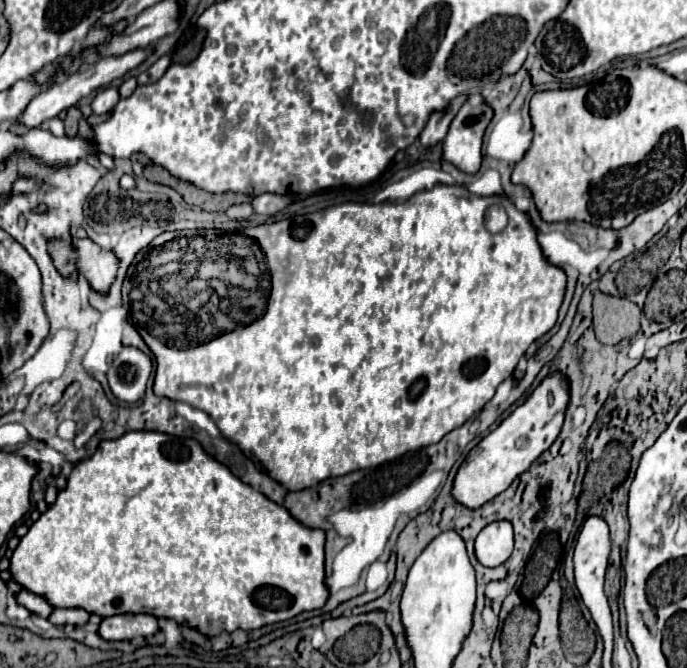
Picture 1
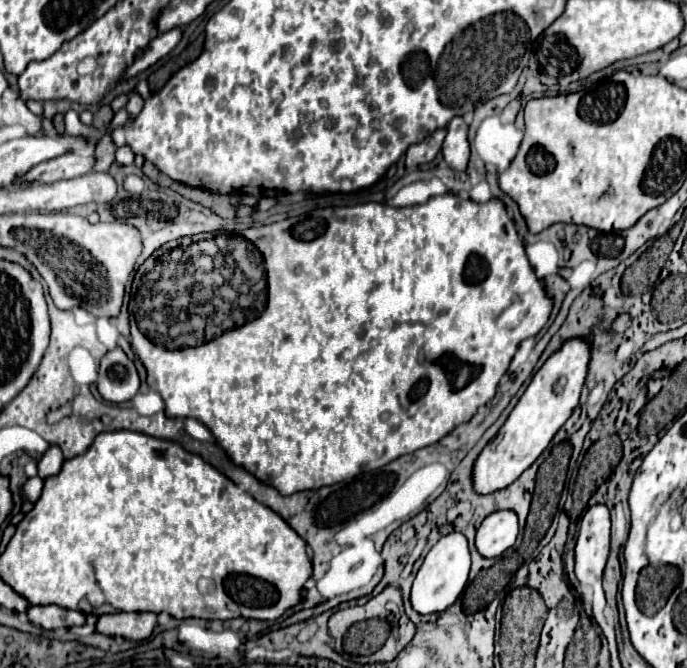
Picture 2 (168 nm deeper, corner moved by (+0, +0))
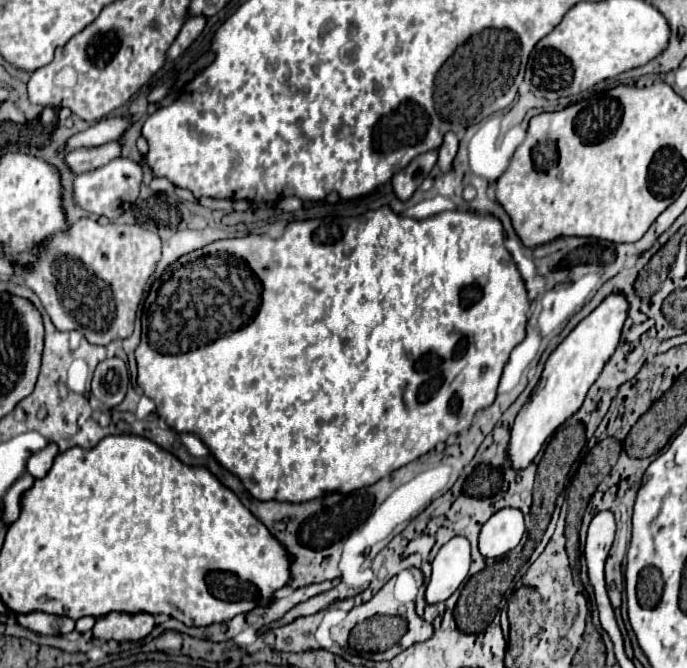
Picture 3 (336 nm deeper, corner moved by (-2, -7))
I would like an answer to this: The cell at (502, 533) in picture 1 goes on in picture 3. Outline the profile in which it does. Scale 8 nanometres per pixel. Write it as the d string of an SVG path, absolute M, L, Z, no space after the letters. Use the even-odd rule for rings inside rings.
M511 507L501 509L483 525L479 535L479 551L487 559L501 557L519 545L523 533L523 513Z

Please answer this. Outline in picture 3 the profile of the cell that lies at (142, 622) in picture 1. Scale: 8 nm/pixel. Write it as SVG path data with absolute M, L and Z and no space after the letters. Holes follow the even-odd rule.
M109 613L107 617L99 617L92 629L94 638L109 641L141 641L145 639L155 627L153 615L139 613L139 615L121 615Z

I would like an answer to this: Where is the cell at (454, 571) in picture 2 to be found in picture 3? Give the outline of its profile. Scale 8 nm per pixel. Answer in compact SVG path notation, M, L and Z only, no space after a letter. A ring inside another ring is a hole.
M453 537L447 541L433 559L433 573L425 589L425 601L429 605L447 601L467 579L469 565L469 541L465 537Z

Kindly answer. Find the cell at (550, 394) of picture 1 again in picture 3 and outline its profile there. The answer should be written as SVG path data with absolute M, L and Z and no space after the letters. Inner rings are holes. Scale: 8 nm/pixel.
M619 293L609 295L551 353L551 357L545 363L545 369L543 369L539 383L535 385L527 403L521 407L517 419L515 419L515 425L511 429L511 441L509 441L507 457L509 457L511 467L515 471L521 471L527 465L531 465L531 461L537 457L537 453L541 451L545 441L563 423L567 423L567 419L571 419L579 411L579 407L585 401L589 387L597 381L603 365L609 361L609 357L613 355L613 351L619 343L625 317L627 317L625 297Z

